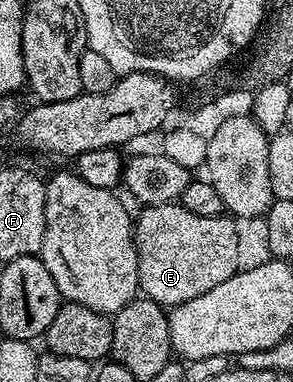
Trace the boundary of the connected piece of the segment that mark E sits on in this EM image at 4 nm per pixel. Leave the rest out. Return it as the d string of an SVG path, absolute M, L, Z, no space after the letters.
M176 201L146 206L140 212L142 214L135 218L133 238L137 241L139 260L137 285L146 299L157 302L161 307L172 308L187 300L195 300L195 296L203 296L203 292L211 292L211 288L223 284L223 280L237 273L237 261L241 258L241 238L237 235L238 223L232 217L195 216L195 212L187 212L187 208Z

